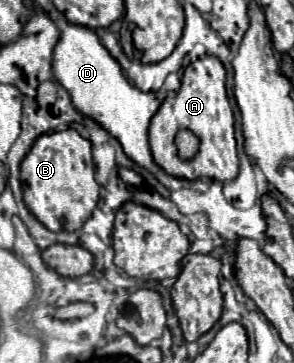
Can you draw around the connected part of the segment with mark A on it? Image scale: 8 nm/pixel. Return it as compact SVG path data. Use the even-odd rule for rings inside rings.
M216 56L192 62L182 74L182 86L162 102L162 108L150 122L150 150L154 162L176 178L196 180L202 176L228 182L238 174L238 156L234 140L234 116L226 96L226 70ZM188 128L200 138L200 152L192 160L180 160L174 148L176 130Z

